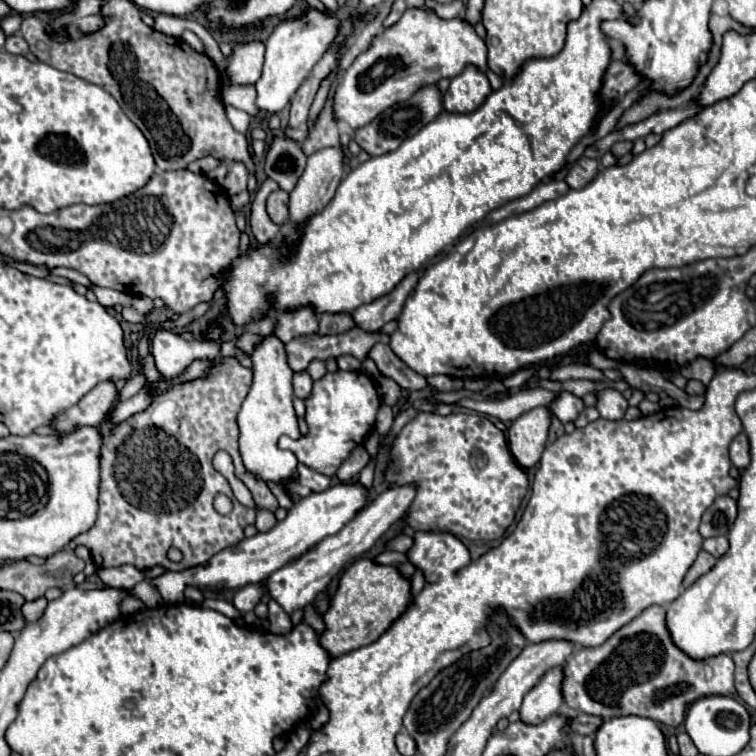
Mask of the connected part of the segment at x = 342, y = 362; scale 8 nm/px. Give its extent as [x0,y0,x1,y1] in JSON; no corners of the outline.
[337,355,361,371]

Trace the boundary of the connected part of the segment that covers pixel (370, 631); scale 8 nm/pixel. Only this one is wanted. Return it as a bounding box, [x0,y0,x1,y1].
[321,559,411,657]

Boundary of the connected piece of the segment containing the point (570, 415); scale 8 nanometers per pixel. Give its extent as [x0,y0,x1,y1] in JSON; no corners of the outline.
[549,391,585,425]

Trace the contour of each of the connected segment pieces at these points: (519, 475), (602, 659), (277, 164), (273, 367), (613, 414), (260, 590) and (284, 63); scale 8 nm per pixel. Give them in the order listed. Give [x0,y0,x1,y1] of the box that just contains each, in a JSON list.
[[391,413,529,541],[563,605,735,727],[265,137,307,191],[237,313,299,491],[597,389,627,421],[233,583,269,613],[255,9,339,113]]

